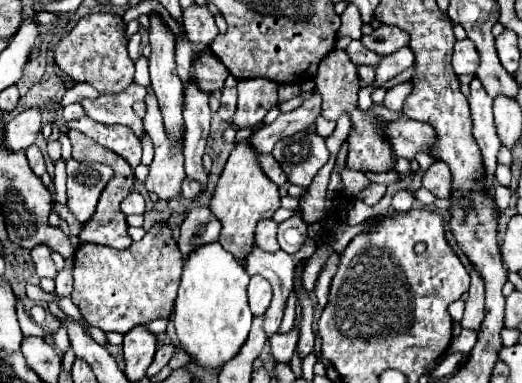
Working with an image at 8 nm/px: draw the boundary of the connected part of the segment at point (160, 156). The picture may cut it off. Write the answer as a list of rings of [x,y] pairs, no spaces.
[[[153,90],[147,92],[145,104],[147,104],[147,114],[143,118],[143,124],[155,150],[155,158],[153,164],[149,166],[149,176],[145,186],[149,192],[155,192],[161,200],[171,200],[177,194],[181,194],[181,180],[185,178],[183,142],[171,140],[167,136],[163,114],[159,110]]]

